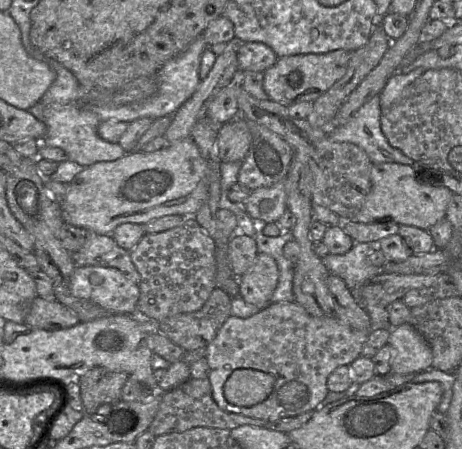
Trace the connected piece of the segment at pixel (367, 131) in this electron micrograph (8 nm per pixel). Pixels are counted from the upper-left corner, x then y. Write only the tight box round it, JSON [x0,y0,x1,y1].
[328,95,413,166]

